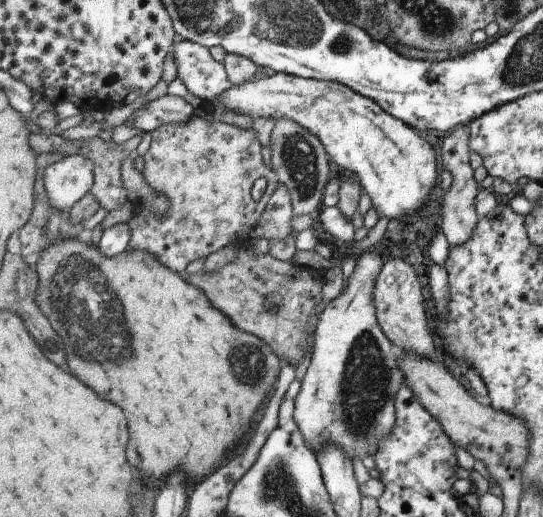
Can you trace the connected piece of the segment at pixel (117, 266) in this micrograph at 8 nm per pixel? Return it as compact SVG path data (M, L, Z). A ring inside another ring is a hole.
M69 239L69 241L57 241L51 247L45 249L45 253L39 257L35 269L39 271L41 277L41 285L37 291L37 303L43 309L43 313L53 321L53 327L65 337L65 351L69 351L69 365L71 371L79 377L85 379L85 383L91 383L91 387L101 393L103 397L109 397L113 403L125 407L125 413L129 415L129 427L131 427L131 443L129 443L129 461L133 463L133 467L139 467L143 473L157 477L157 479L169 479L169 475L173 475L175 471L185 471L191 479L201 479L201 477L209 477L209 473L215 473L213 469L217 469L223 459L225 459L225 449L233 447L233 441L241 439L241 435L247 433L253 415L257 413L259 405L265 401L267 393L275 387L275 383L279 383L279 373L283 367L283 359L277 355L277 351L261 337L247 333L243 329L239 329L229 315L225 315L221 309L217 309L213 305L213 301L209 299L209 295L189 283L179 271L171 269L169 265L165 265L159 257L155 257L151 251L125 251L117 257L109 257L103 255L101 249L97 249L99 245L89 245L89 243L81 243L79 239Z

